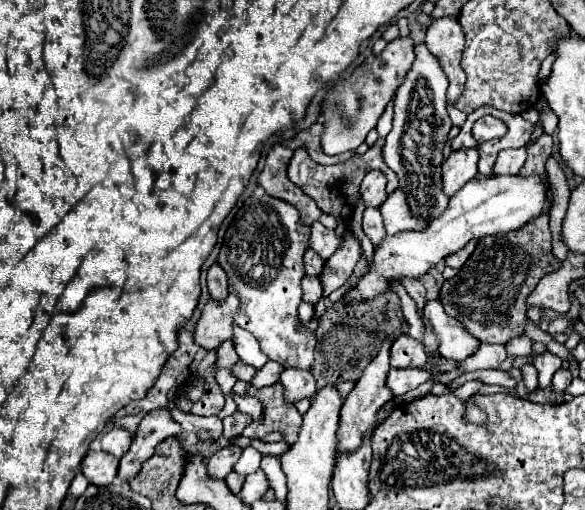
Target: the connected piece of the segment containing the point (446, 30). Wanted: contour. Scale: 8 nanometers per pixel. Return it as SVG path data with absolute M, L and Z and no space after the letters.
M436 18L426 30L426 46L434 56L438 56L444 74L450 80L448 102L452 104L462 94L466 84L466 74L460 66L460 56L464 50L464 30L456 18Z

